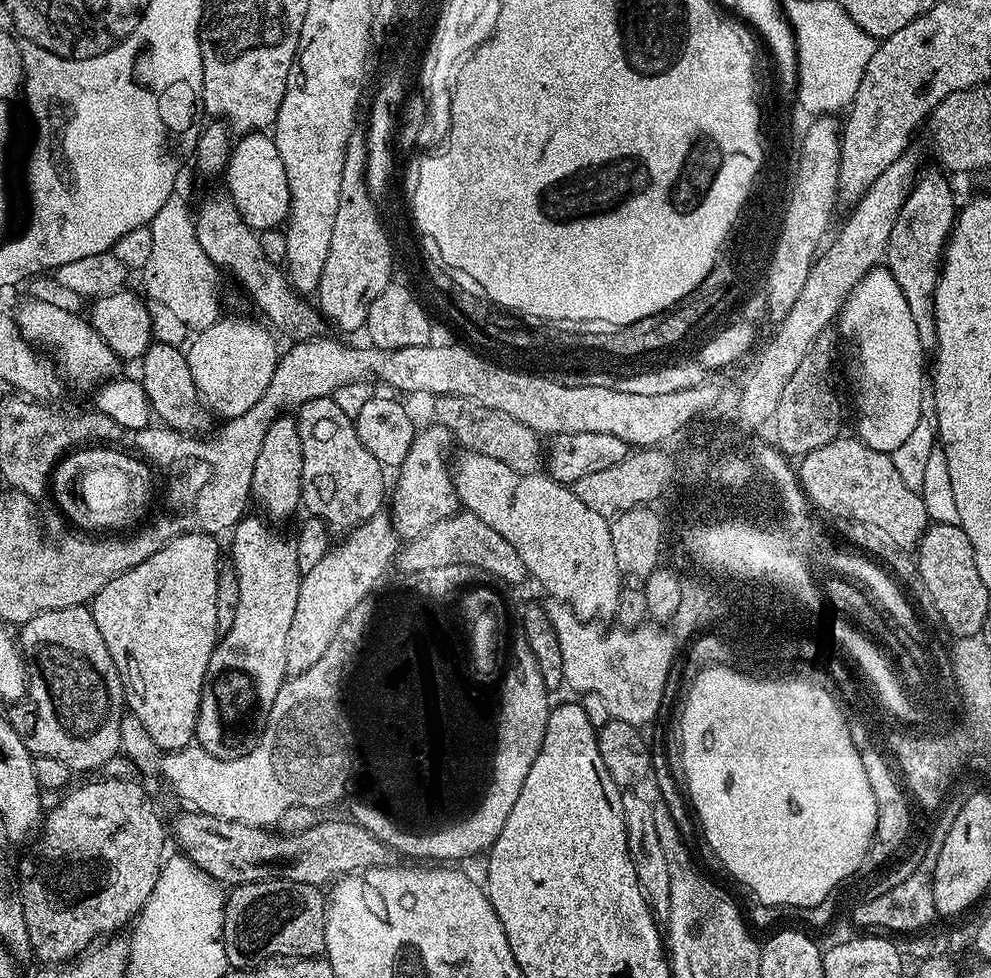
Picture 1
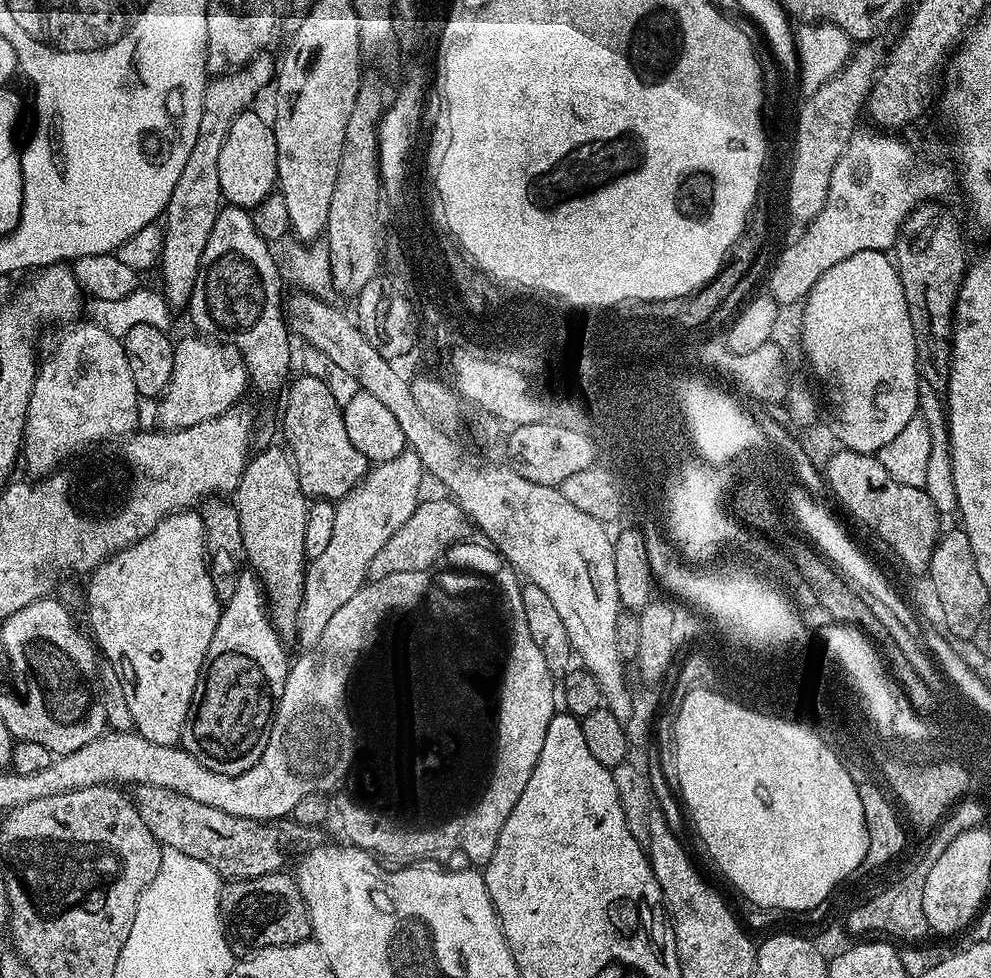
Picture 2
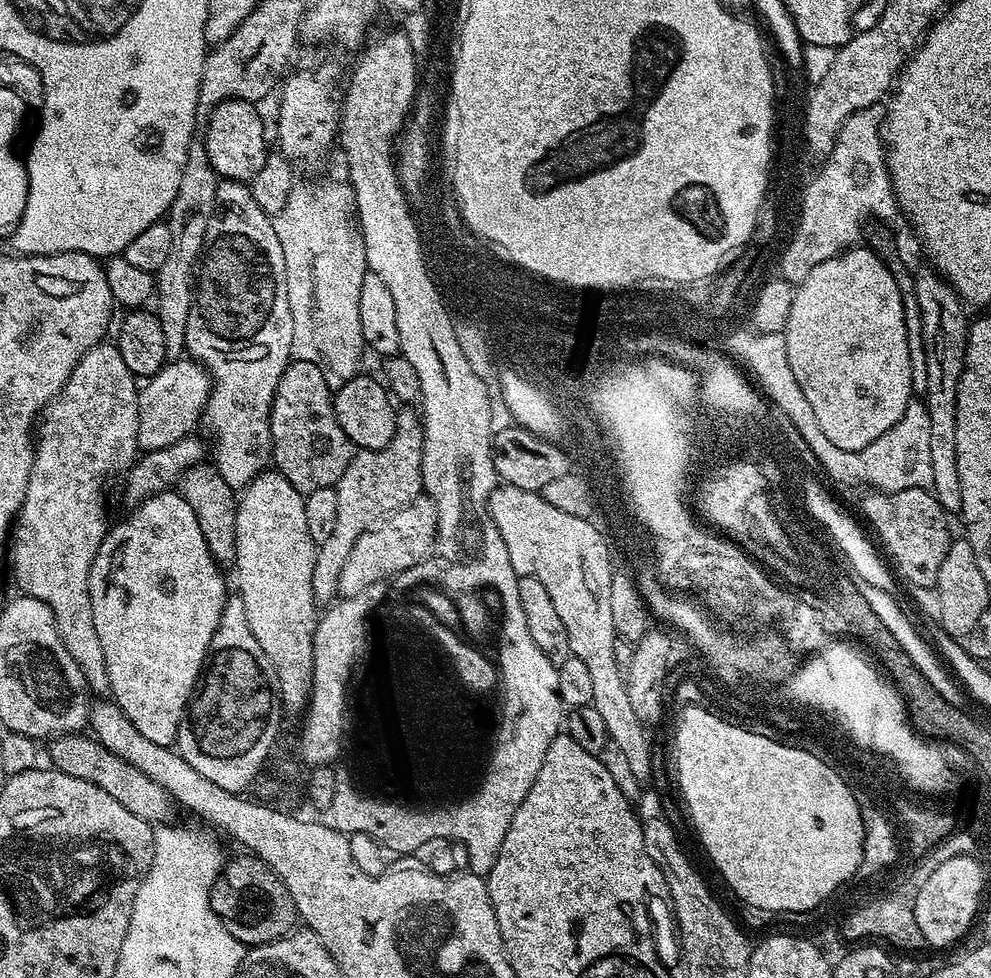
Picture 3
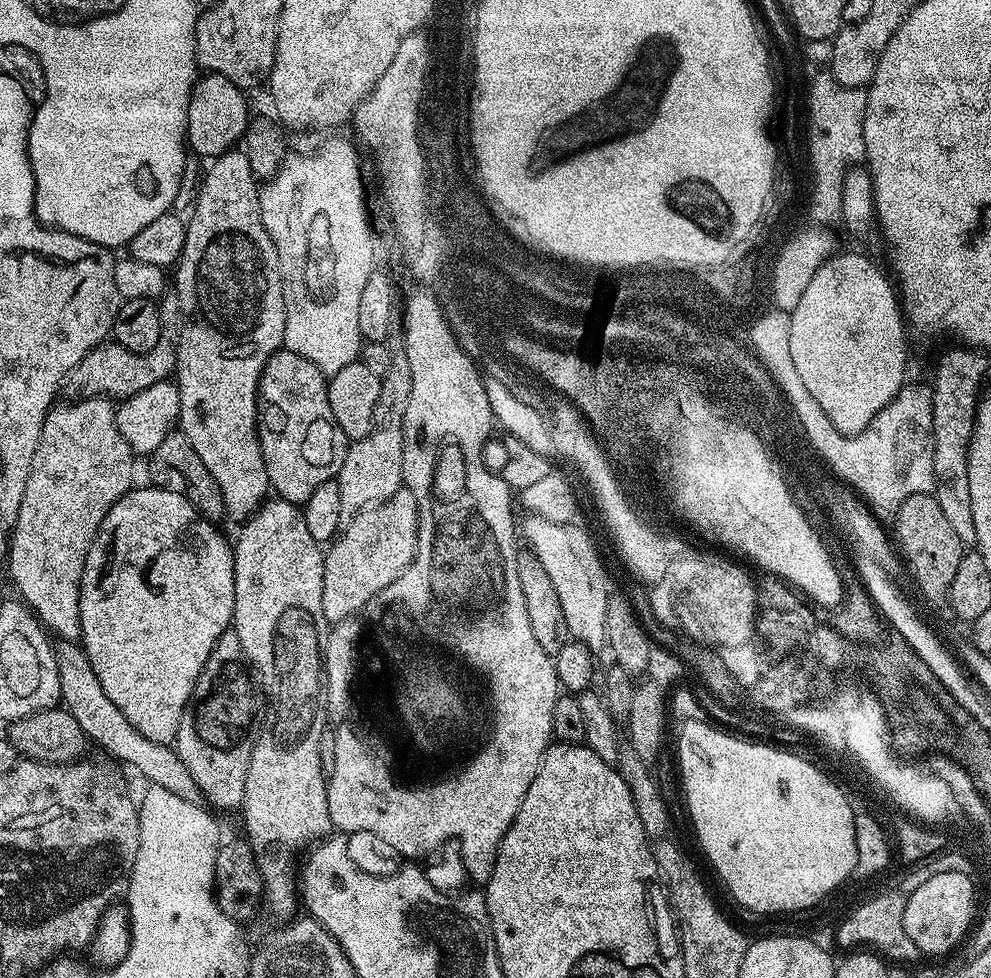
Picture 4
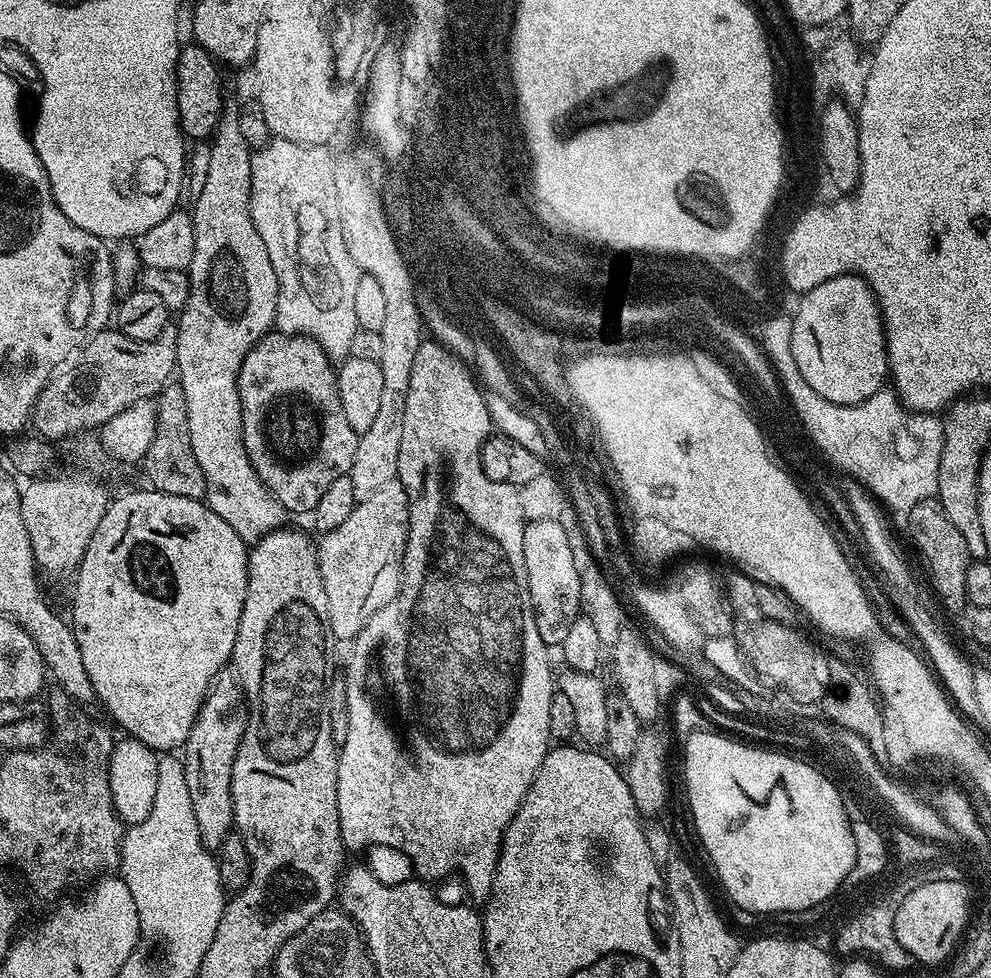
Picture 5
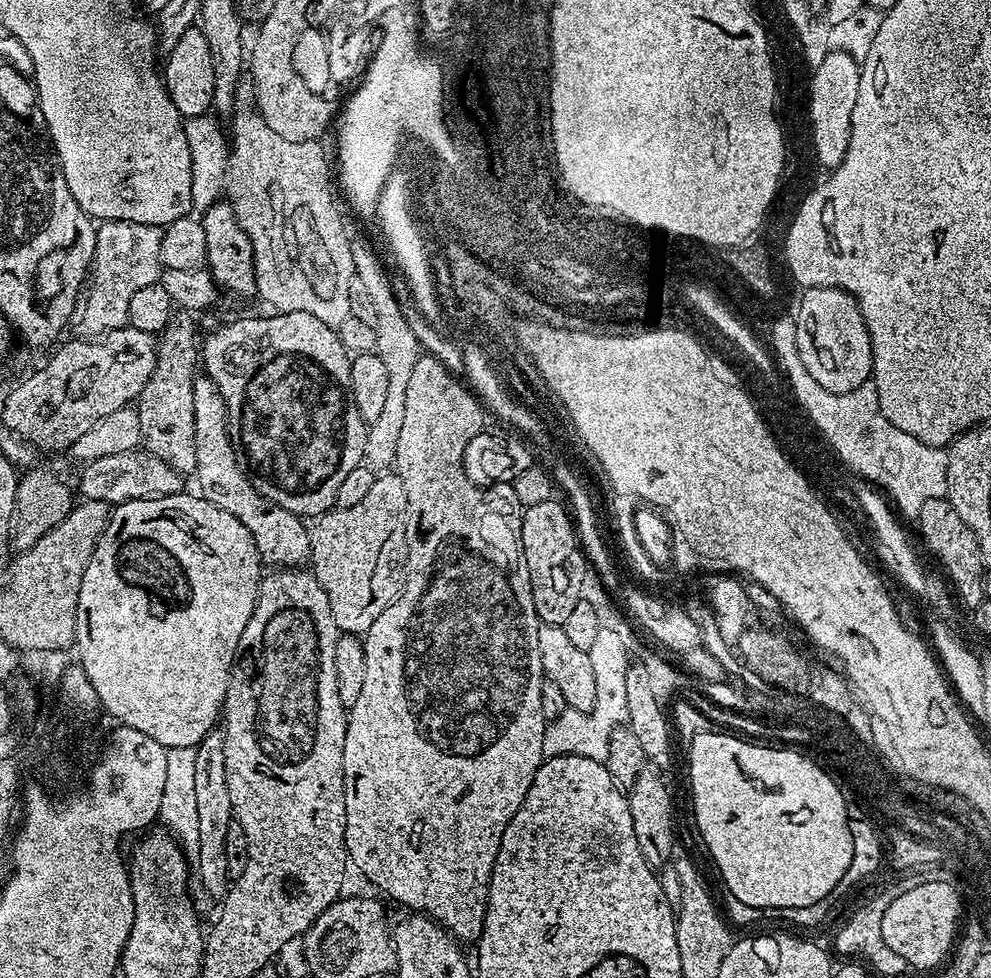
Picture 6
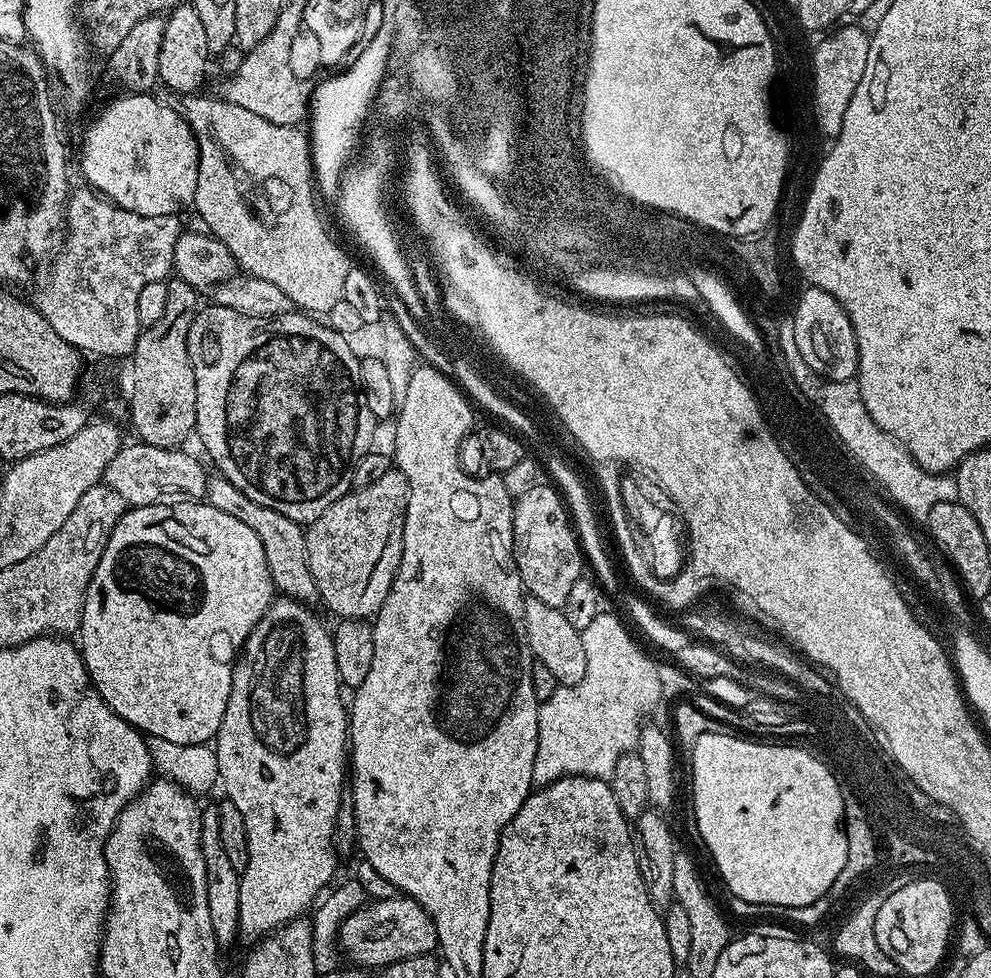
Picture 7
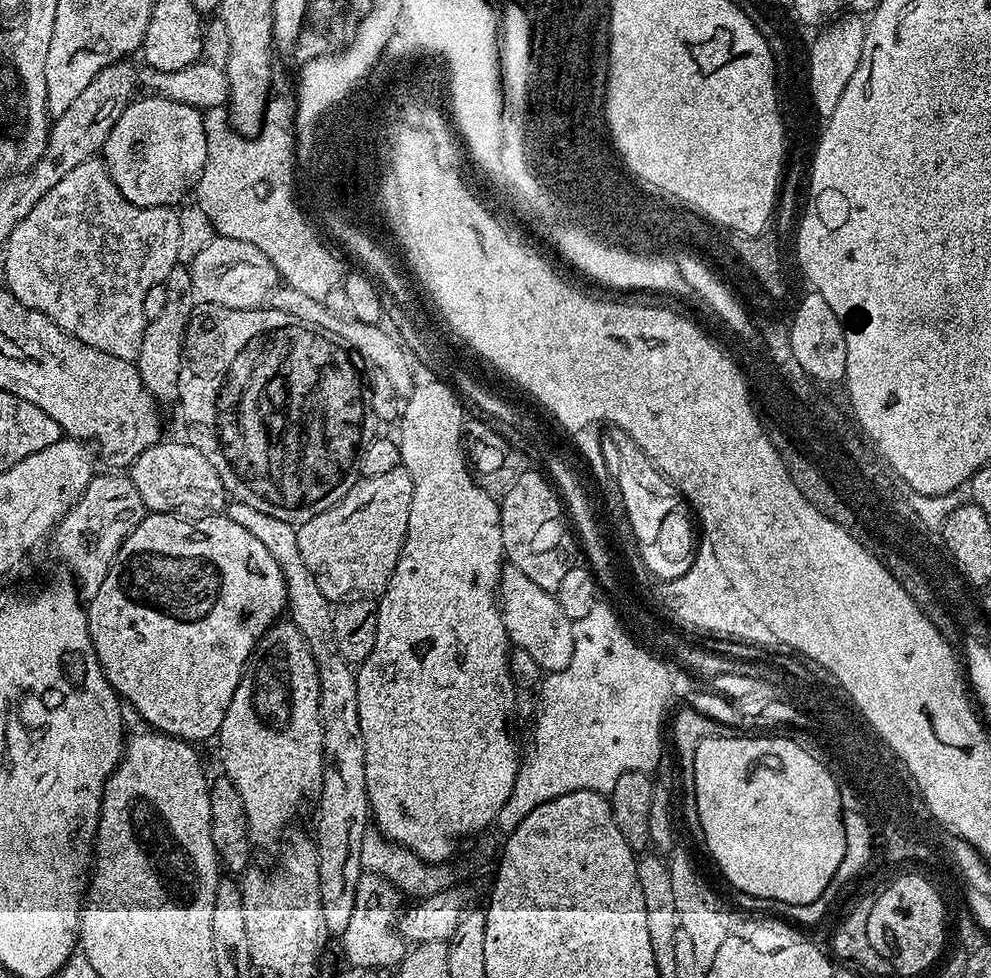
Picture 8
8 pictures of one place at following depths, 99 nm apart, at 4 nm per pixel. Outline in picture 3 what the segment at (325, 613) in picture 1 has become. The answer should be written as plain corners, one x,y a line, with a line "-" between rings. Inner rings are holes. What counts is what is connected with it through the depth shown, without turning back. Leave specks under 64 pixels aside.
404,406
396,413
396,429
390,442
378,450
360,450
353,455
351,462
346,466
342,478
334,485
338,494
338,526
316,549
316,561
314,562
314,594
317,601
328,602
337,595
340,586
342,566
346,566
346,558
350,558
350,550
354,550
354,542
365,530
374,524
380,523
385,516
396,512
402,506
406,506
415,496
421,495
424,483
422,482
422,446
424,445
424,426
417,409
412,406

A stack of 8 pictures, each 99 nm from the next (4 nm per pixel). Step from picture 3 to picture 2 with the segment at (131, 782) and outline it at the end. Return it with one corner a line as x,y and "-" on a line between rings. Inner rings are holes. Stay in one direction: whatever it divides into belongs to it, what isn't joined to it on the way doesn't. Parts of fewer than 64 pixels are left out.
138,784
135,785
134,792
136,792
134,803
140,812
142,822
146,822
146,830
150,830
150,834
154,834
154,838
161,846
182,850
182,854
190,854
190,858
198,858
198,862
206,862
206,866
210,866
225,881
249,880
281,871
285,867
284,859
288,856
288,844
298,843
300,835
302,835
300,825
288,818
265,822
226,814
214,806
205,806
203,802
194,802
194,798
186,798
186,794
178,794
174,790
166,790
162,786

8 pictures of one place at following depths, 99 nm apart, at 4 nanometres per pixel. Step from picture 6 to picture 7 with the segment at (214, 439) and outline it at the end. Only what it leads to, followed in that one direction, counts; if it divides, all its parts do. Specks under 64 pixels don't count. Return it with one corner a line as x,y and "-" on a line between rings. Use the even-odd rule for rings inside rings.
219,474
209,479
206,500
218,510
226,510
226,514
238,518
238,522
246,522
246,526
250,526
250,530
258,534
258,542
262,542
262,550
266,550
266,566
270,566
270,578
275,591
281,597
309,606
321,603
320,591
314,582
314,574
310,574
306,554
306,532
301,524
286,518
286,514
278,514
278,510
270,510
270,506
258,506
258,502
246,498
246,494
238,490
238,486
234,486
227,478

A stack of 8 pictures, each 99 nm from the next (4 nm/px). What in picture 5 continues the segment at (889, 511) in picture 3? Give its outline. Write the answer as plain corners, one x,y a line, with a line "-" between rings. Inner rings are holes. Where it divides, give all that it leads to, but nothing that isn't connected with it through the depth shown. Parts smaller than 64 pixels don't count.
924,503
916,508
912,519
906,523
906,528
912,531
910,540
919,541
924,556
928,556
930,564
926,570
931,575
929,585
934,594
936,591
941,606
948,612
960,612
963,608
967,609
969,603
966,598
966,570
972,565
973,558
966,546
966,538
962,538
962,534
958,534
954,522
950,522
950,518
944,517
936,504

